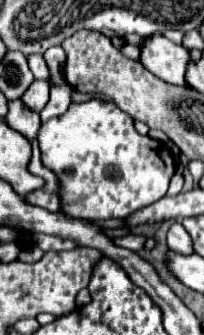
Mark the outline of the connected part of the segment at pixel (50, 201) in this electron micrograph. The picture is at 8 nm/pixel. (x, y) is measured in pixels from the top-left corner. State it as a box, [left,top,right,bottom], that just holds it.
[25,140,61,212]

